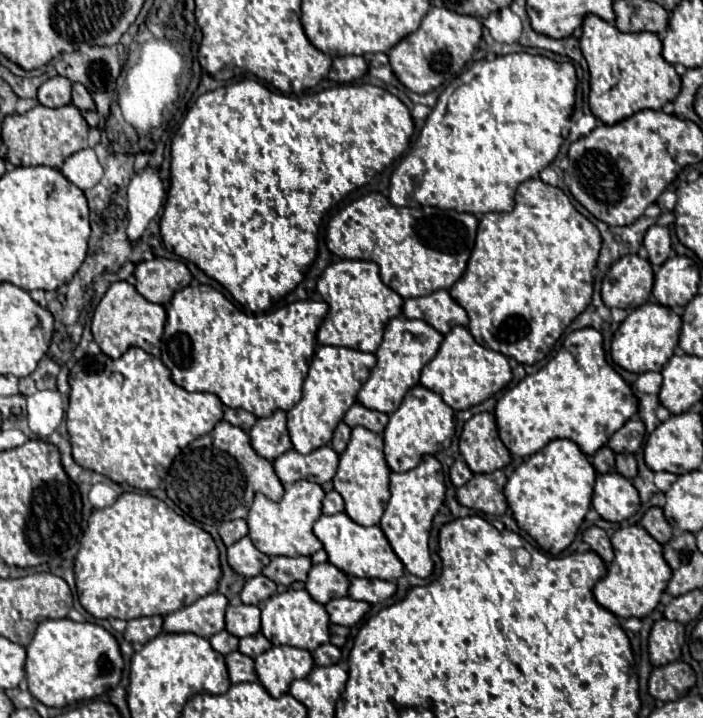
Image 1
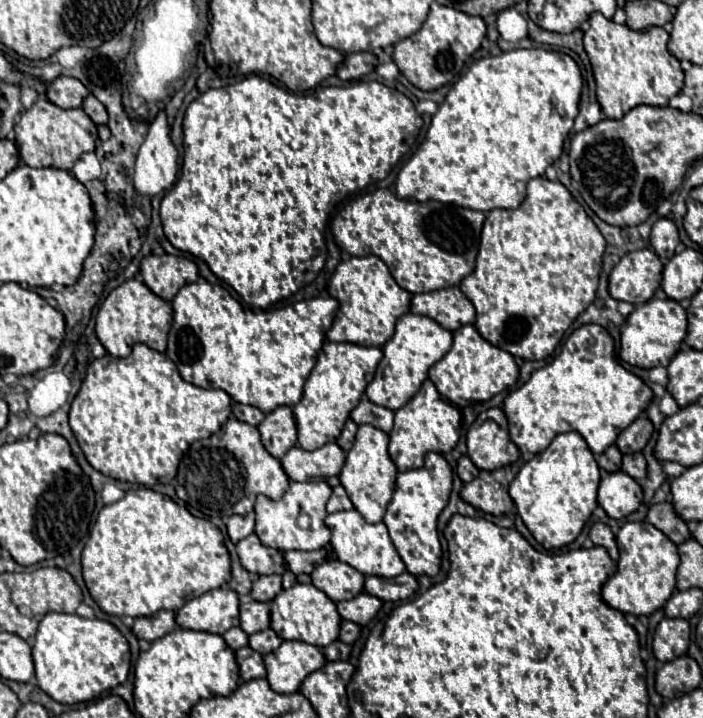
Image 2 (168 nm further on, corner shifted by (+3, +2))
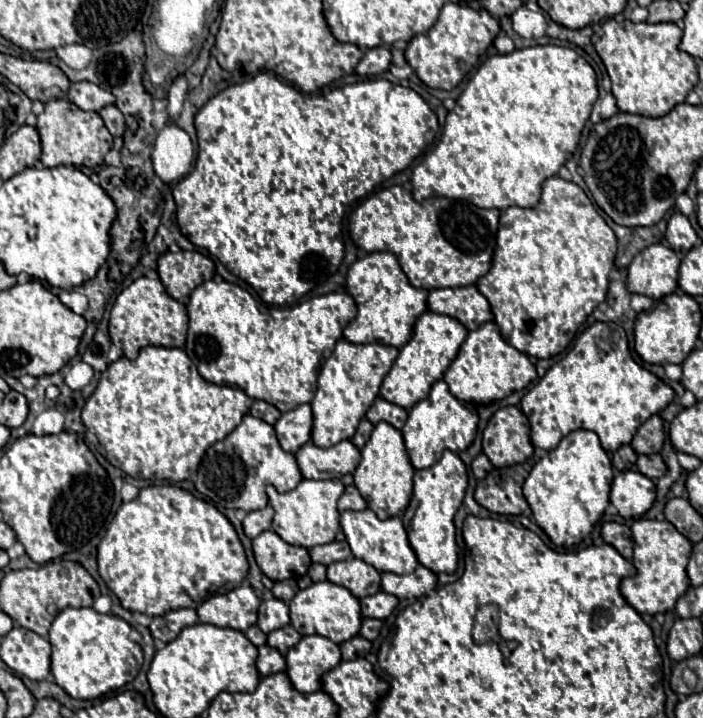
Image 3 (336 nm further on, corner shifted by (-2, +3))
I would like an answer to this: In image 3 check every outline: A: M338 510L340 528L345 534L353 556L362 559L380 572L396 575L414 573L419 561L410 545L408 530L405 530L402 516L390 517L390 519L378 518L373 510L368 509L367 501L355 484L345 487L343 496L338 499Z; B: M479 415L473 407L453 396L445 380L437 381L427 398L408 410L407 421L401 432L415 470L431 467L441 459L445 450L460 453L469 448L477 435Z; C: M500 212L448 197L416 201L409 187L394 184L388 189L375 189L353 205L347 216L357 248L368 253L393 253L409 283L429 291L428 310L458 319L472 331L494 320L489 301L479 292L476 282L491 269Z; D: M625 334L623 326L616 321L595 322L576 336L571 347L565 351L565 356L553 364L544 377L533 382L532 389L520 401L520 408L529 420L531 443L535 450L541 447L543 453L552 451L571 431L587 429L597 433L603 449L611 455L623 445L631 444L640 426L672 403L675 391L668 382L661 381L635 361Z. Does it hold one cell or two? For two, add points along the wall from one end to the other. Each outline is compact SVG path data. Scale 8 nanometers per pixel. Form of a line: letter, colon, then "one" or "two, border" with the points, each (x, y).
A: two, border (367, 509), (348, 509), (340, 514)
B: one
C: two, border (475, 285), (432, 288), (429, 291)
D: one

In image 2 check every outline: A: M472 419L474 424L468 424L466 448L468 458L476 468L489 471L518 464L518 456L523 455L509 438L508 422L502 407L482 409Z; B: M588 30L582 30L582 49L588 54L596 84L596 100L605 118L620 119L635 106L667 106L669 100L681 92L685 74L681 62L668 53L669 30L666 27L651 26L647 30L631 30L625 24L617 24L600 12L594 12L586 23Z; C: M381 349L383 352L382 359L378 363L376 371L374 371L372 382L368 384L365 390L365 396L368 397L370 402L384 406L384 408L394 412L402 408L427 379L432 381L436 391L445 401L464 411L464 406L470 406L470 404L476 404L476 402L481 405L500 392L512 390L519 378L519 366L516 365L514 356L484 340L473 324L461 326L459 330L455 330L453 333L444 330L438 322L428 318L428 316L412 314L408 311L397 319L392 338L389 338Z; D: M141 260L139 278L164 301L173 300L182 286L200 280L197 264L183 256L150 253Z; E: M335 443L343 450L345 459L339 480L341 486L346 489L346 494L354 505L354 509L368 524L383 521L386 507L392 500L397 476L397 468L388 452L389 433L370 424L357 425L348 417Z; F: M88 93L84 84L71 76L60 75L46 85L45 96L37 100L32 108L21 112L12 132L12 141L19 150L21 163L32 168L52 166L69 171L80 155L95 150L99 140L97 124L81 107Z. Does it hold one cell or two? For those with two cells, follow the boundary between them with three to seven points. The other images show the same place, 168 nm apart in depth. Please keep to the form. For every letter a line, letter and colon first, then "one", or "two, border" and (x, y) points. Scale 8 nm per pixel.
A: one
B: one
C: two, border (453, 333), (450, 348), (428, 369), (428, 378)
D: one
E: two, border (358, 425), (353, 442), (344, 454)
F: two, border (44, 97), (60, 107), (81, 107)

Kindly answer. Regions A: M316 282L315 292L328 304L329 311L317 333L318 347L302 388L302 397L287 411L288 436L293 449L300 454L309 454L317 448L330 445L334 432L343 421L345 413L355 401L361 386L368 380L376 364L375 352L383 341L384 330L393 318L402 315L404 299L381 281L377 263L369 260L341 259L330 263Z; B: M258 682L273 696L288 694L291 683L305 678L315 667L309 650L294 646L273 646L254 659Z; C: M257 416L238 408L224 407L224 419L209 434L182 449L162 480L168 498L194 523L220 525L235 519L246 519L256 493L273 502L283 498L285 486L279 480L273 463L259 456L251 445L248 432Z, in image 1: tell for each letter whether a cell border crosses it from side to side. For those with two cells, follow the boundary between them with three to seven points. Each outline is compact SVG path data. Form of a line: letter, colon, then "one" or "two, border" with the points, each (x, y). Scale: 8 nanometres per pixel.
A: two, border (319, 344), (344, 345), (374, 353)
B: one
C: two, border (223, 419), (238, 425), (247, 433)

